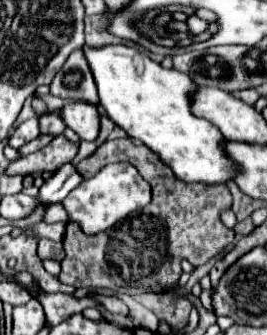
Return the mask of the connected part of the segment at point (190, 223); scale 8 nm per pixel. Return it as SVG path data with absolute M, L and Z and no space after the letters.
M130 137L106 141L88 159L80 161L76 167L78 167L78 171L82 171L82 175L90 177L90 175L96 175L96 171L100 171L104 165L116 163L116 161L132 163L138 169L138 173L152 185L152 201L142 211L136 211L134 215L126 217L122 223L116 223L108 231L102 231L94 237L84 235L80 231L78 223L68 223L66 233L64 233L66 257L62 261L62 273L60 273L60 281L64 285L86 287L86 289L112 289L116 293L126 293L126 295L148 293L148 291L160 293L164 289L178 285L182 259L202 265L208 259L224 253L224 249L234 241L234 231L224 227L224 223L220 221L220 213L232 207L232 195L226 185L202 187L202 183L188 183L188 185L178 183L178 179L174 179L174 175L170 175L170 171L166 171L166 167L162 167L162 161L152 151L148 151L146 145L136 145Z

